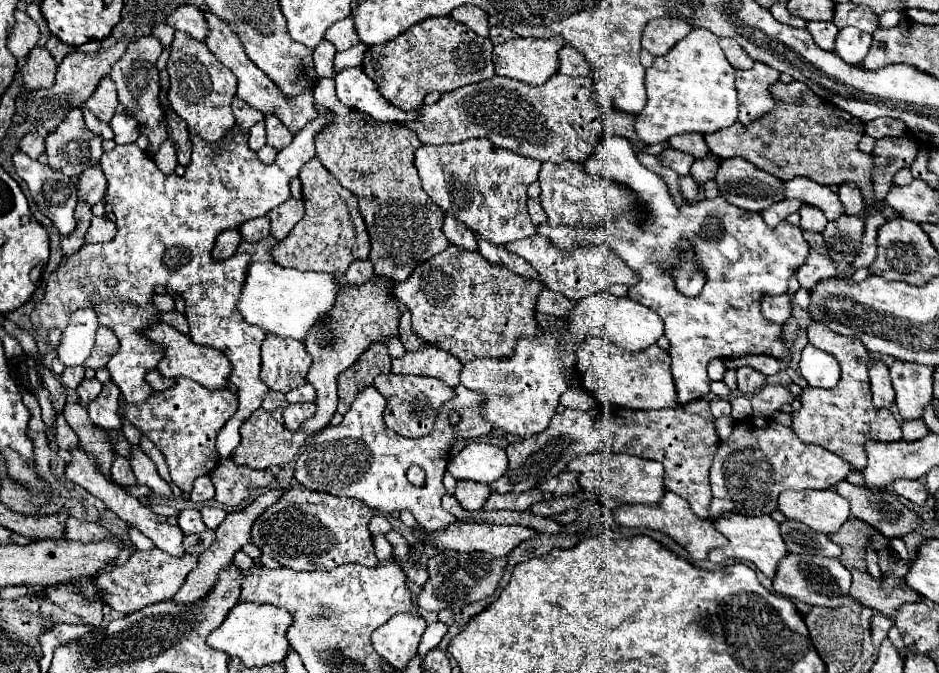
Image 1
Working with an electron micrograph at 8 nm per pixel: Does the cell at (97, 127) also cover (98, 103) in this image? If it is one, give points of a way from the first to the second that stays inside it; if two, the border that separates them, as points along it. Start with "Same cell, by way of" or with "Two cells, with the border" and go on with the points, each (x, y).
Two cells, with the border (84, 109), (90, 110), (92, 113), (94, 113), (94, 115), (96, 115), (96, 117), (98, 117), (98, 119), (100, 119), (100, 121), (110, 124)

